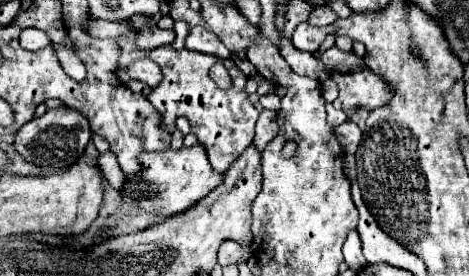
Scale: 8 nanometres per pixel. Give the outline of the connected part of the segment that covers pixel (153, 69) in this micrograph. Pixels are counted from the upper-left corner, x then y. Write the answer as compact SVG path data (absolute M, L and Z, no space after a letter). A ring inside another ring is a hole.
M144 57L136 63L132 63L128 69L130 69L130 75L134 79L138 79L138 81L150 85L150 87L156 87L162 81L162 71L150 57Z

